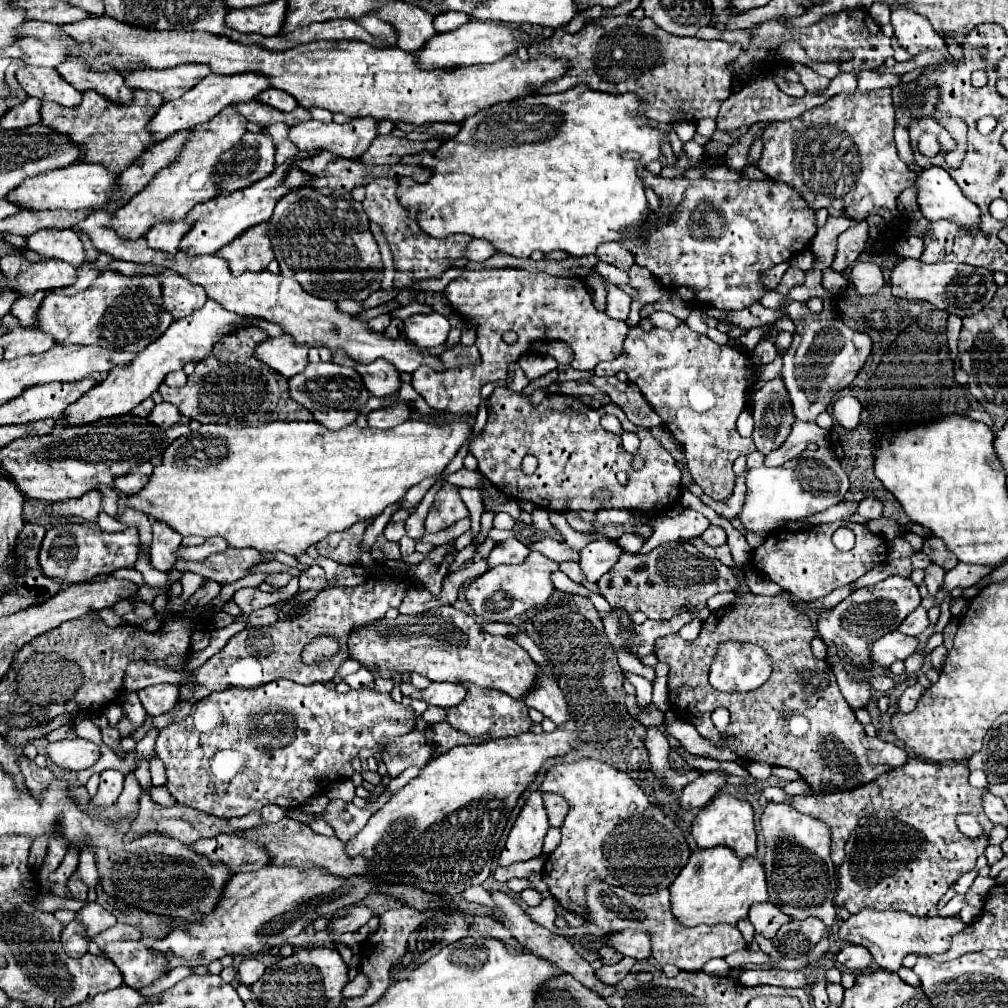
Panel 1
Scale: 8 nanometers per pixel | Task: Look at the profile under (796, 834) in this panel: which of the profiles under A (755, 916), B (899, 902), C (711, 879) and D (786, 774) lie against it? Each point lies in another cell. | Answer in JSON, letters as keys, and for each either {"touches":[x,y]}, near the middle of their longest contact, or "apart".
{"A":{"touches":[780,909]},"B":{"touches":[830,846]},"C":{"touches":[765,881]},"D":"apart"}

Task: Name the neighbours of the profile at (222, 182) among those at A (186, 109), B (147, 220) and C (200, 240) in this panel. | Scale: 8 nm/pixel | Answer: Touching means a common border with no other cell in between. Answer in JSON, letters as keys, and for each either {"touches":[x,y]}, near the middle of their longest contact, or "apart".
{"A":"apart","B":{"touches":[219,158]},"C":{"touches":[249,184]}}

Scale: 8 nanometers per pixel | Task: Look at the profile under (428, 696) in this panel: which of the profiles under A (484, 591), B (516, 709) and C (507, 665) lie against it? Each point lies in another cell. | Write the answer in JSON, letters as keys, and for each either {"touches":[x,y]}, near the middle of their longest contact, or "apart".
{"A":"apart","B":{"touches":[461,698]},"C":{"touches":[445,681]}}

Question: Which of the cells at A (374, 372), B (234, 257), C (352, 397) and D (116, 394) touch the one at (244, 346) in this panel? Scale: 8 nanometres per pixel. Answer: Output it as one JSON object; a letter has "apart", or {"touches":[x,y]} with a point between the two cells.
{"A":"apart","B":"apart","C":{"touches":[298,401]},"D":{"touches":[219,340]}}

